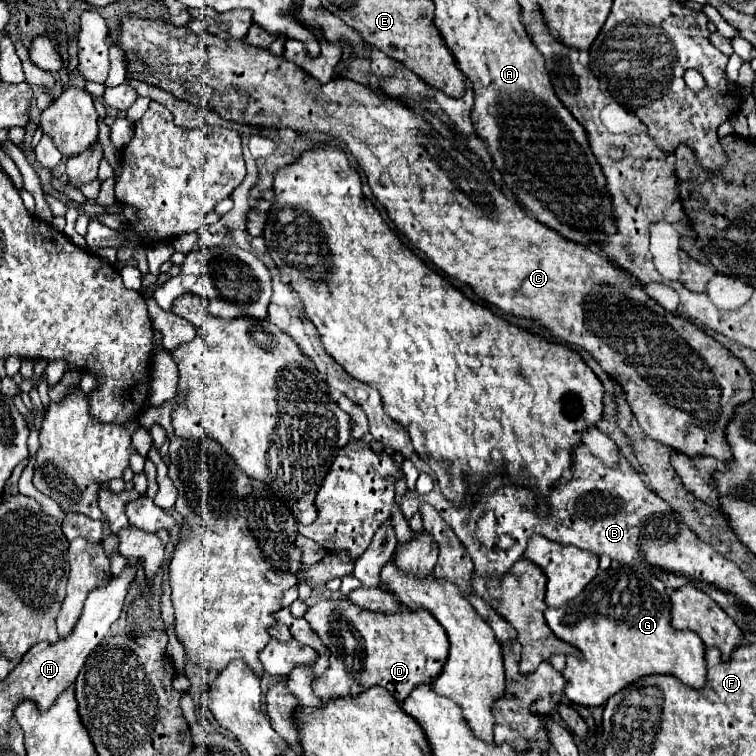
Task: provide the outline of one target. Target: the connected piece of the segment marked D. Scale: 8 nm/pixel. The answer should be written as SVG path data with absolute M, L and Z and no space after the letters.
M330 598L308 608L304 618L330 650L330 668L324 672L324 676L316 676L316 684L312 686L314 694L324 702L332 700L334 696L354 696L372 686L384 686L398 702L402 702L418 684L432 684L448 658L448 636L440 622L436 622L436 618L424 610L412 612L410 608L402 608L398 612L384 614L360 608L346 598Z

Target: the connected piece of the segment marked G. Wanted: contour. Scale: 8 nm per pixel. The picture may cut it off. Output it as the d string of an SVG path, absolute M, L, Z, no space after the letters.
M642 566L600 570L576 600L560 608L546 608L544 616L560 640L582 652L582 658L568 655L562 672L566 678L564 694L572 704L602 706L624 686L650 674L672 674L686 686L704 686L706 666L700 636L670 626L670 596L666 586Z

